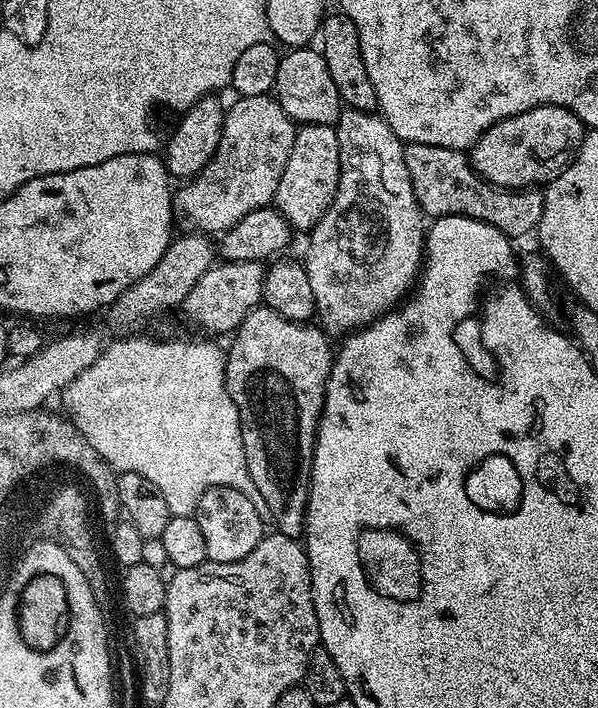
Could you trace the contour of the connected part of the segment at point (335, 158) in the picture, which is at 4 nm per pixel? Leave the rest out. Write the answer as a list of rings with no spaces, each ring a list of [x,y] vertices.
[[[330,124],[297,127],[290,158],[286,158],[286,170],[282,170],[282,178],[278,182],[274,207],[284,215],[292,229],[310,230],[332,204],[339,177],[340,151],[335,127]]]

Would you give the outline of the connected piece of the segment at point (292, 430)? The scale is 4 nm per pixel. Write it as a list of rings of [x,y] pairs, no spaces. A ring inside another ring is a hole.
[[[261,306],[258,308],[253,308],[251,312],[248,312],[244,315],[244,321],[241,322],[240,327],[236,329],[234,335],[231,337],[232,345],[227,345],[226,348],[226,359],[224,362],[224,385],[226,386],[226,390],[230,394],[230,398],[234,402],[234,406],[238,410],[238,418],[240,419],[240,429],[242,430],[242,446],[246,450],[246,466],[250,470],[250,478],[254,478],[254,486],[258,490],[258,494],[262,494],[262,505],[266,509],[268,508],[267,515],[270,517],[272,515],[272,520],[274,523],[275,531],[281,532],[282,534],[286,534],[287,536],[295,536],[297,538],[303,537],[304,534],[304,515],[306,514],[306,510],[308,509],[308,478],[312,473],[312,451],[314,450],[314,446],[316,445],[316,427],[320,424],[320,412],[324,409],[324,391],[326,390],[326,386],[328,385],[328,375],[330,374],[330,370],[332,369],[332,361],[334,359],[334,348],[333,345],[328,345],[330,343],[329,337],[326,335],[323,328],[317,326],[312,322],[305,322],[302,324],[296,324],[292,320],[287,320],[286,318],[282,318],[282,314],[278,314],[274,310],[270,310],[266,306]]]

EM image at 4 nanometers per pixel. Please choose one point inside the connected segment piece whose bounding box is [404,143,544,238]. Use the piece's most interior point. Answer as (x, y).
(444, 181)

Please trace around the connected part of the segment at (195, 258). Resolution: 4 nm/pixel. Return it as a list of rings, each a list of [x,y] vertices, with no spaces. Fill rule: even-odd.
[[[180,234],[169,244],[166,254],[150,270],[150,274],[143,276],[138,282],[131,284],[125,292],[109,304],[106,309],[108,315],[108,328],[112,334],[132,334],[137,331],[139,324],[168,312],[171,308],[179,309],[184,303],[186,294],[194,290],[194,282],[210,270],[217,259],[218,252],[207,235],[204,234]]]

